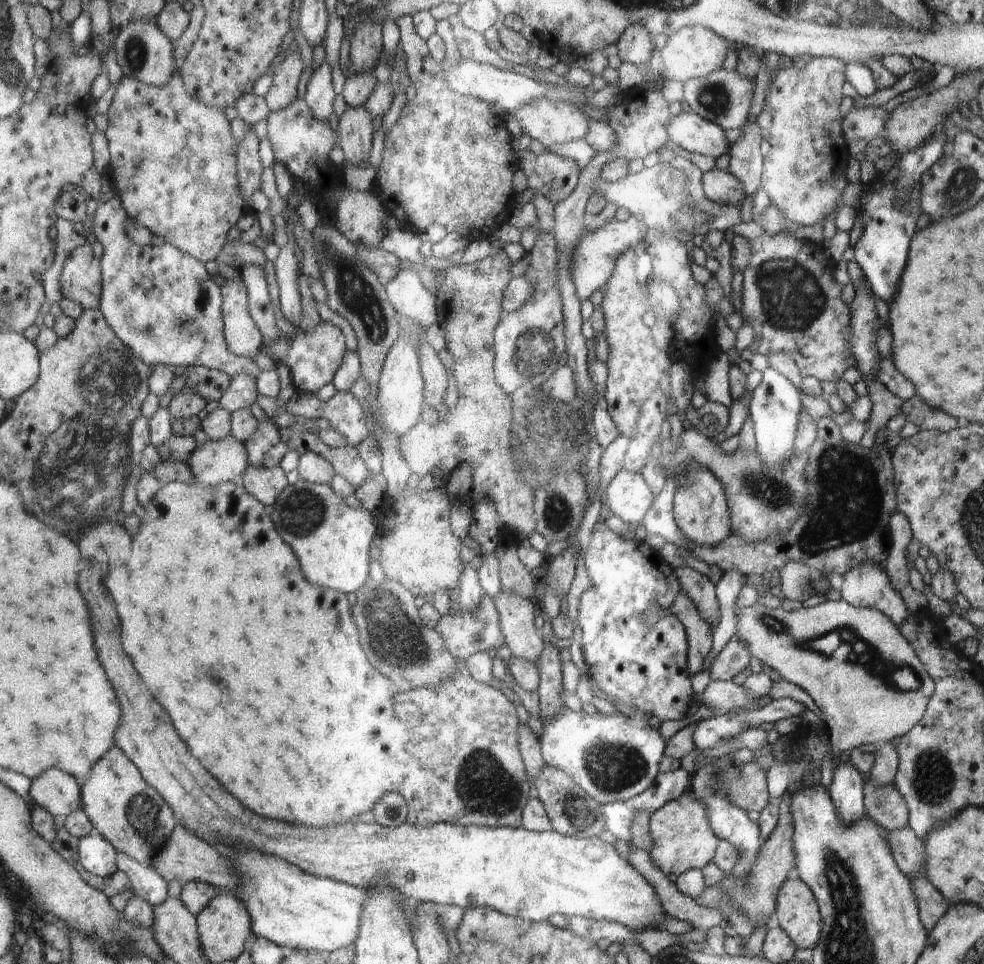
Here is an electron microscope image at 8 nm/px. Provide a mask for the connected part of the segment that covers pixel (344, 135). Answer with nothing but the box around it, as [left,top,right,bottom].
[337,105,374,165]

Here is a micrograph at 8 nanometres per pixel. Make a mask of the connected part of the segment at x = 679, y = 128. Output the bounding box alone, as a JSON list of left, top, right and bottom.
[667,112,730,158]

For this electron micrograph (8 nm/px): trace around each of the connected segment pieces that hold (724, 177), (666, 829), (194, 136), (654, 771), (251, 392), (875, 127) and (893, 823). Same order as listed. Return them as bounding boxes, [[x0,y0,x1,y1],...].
[[702,166,742,205],[650,792,720,876],[105,68,249,263],[539,705,666,805],[220,372,258,414],[843,107,889,143],[862,774,909,831]]

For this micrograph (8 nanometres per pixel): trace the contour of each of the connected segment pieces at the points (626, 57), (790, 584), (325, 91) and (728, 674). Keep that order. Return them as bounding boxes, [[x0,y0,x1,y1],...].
[[616,25,655,66],[780,561,817,602],[303,60,334,123],[709,637,750,681]]

